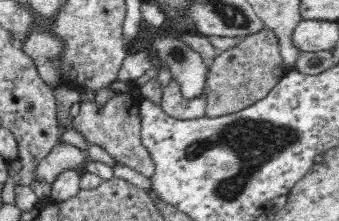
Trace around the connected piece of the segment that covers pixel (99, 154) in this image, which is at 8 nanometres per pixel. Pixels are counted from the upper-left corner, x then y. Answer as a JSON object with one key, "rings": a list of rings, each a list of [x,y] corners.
{"rings":[[[57,144],[52,153],[49,153],[33,171],[31,183],[32,190],[37,183],[44,183],[52,186],[64,173],[76,167],[84,167],[86,163],[103,163],[108,167],[116,167],[117,161],[101,147],[81,148],[68,144]]]}

